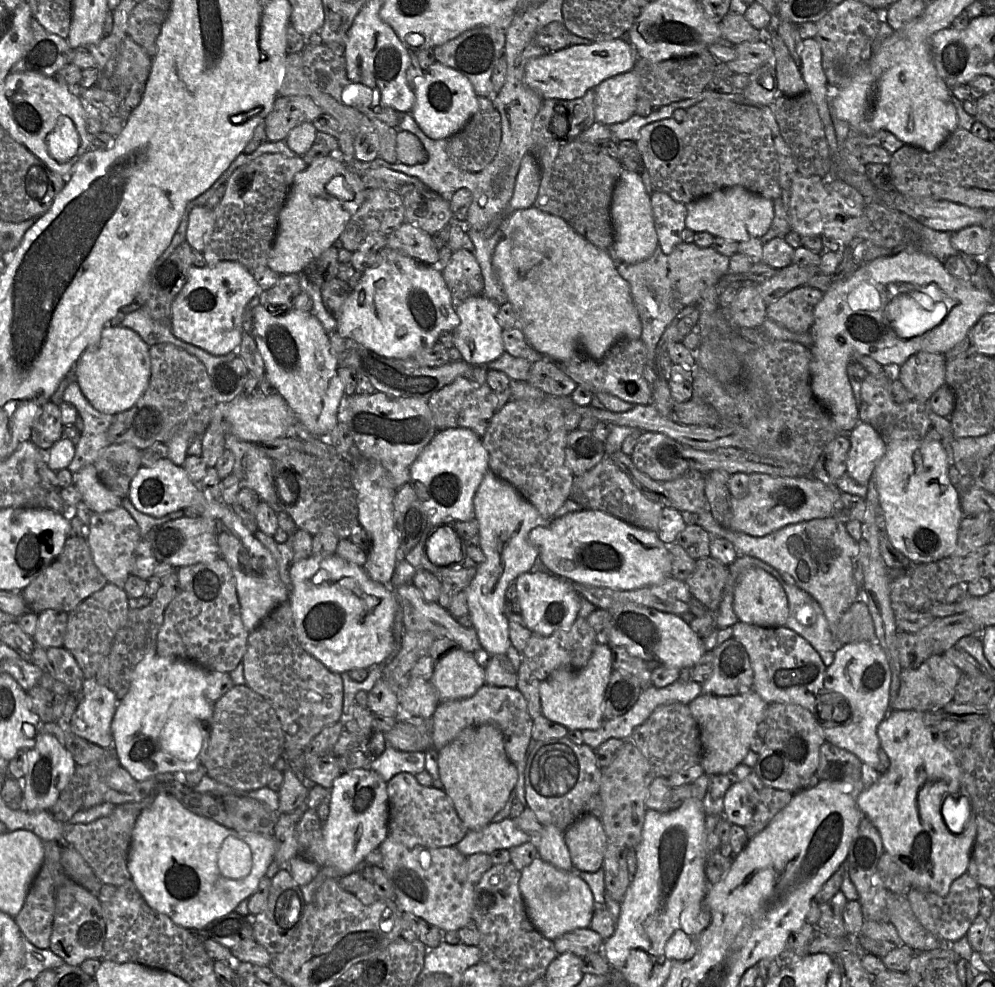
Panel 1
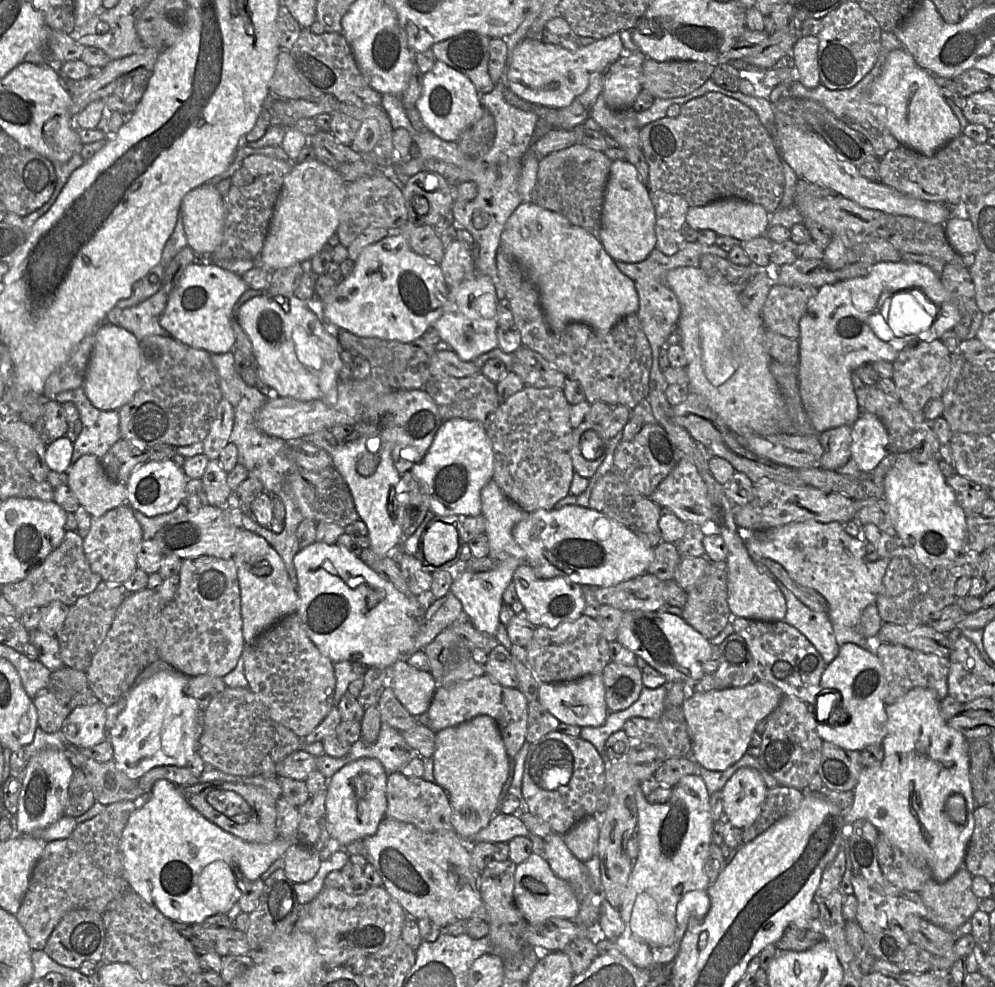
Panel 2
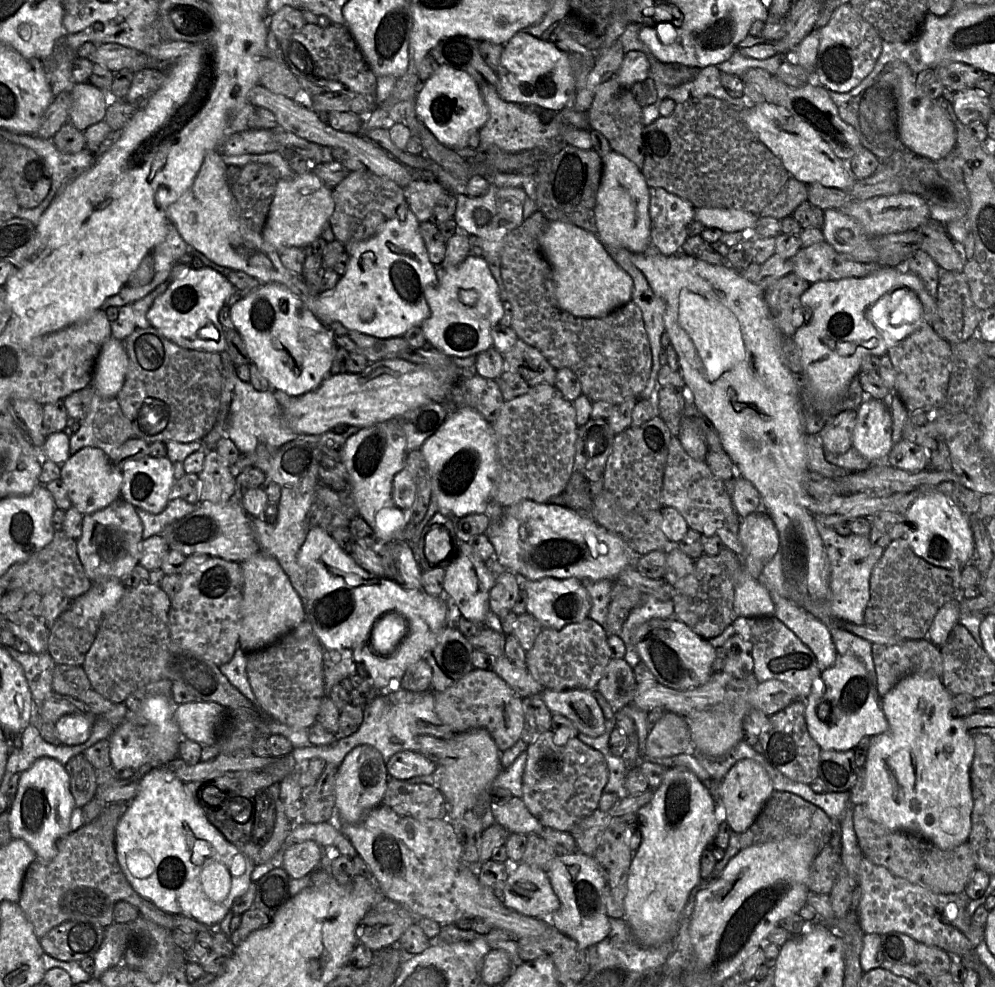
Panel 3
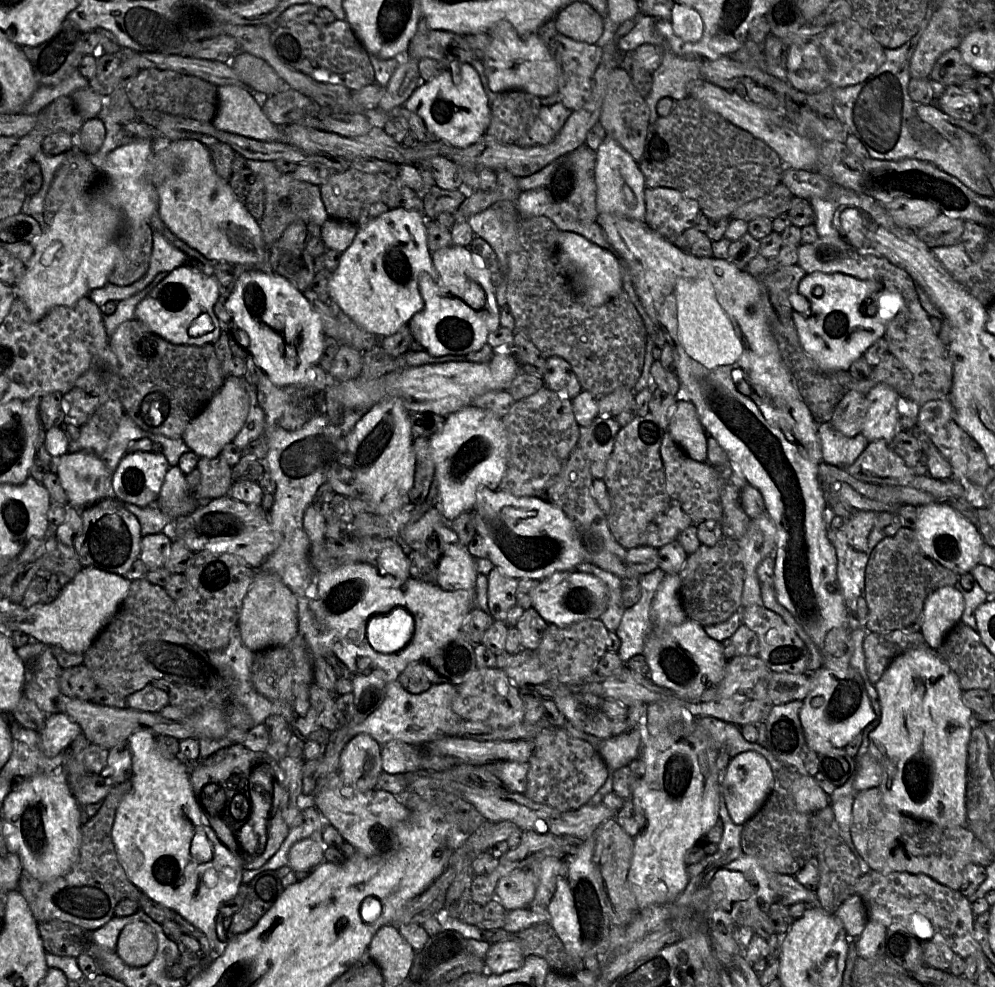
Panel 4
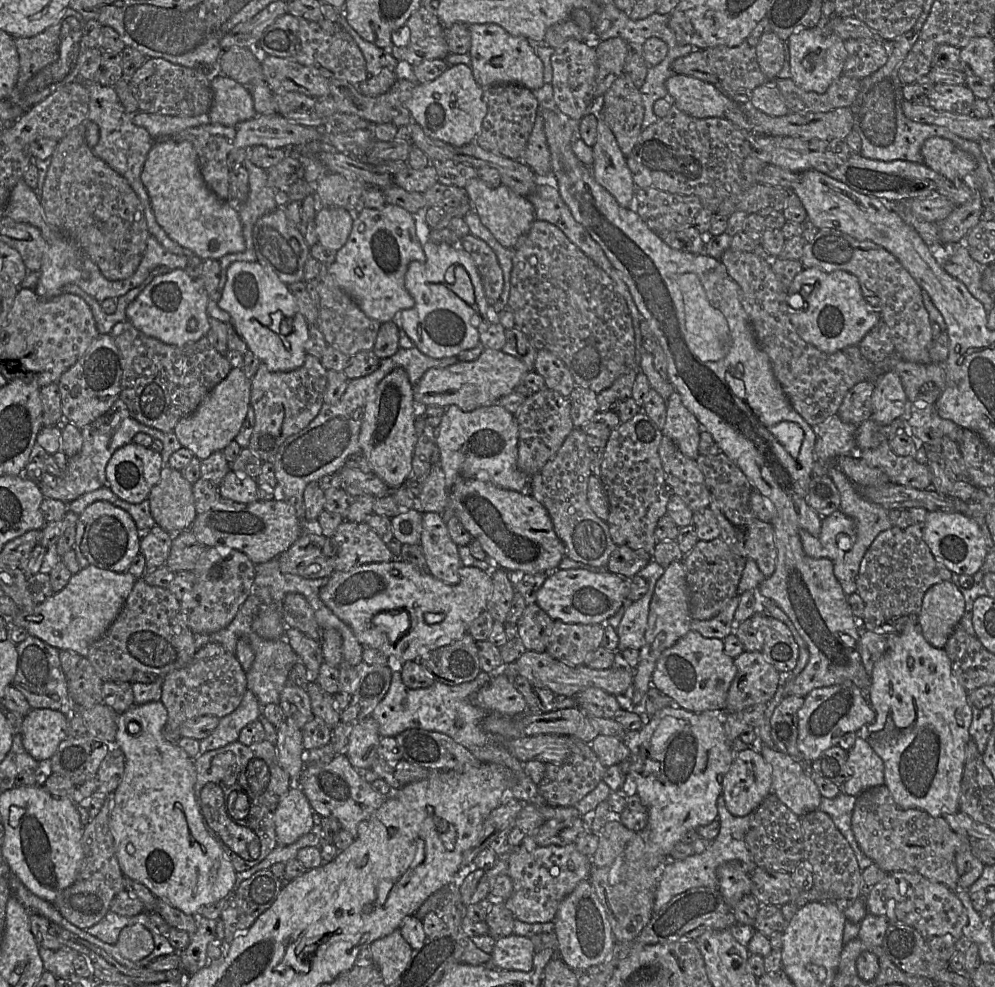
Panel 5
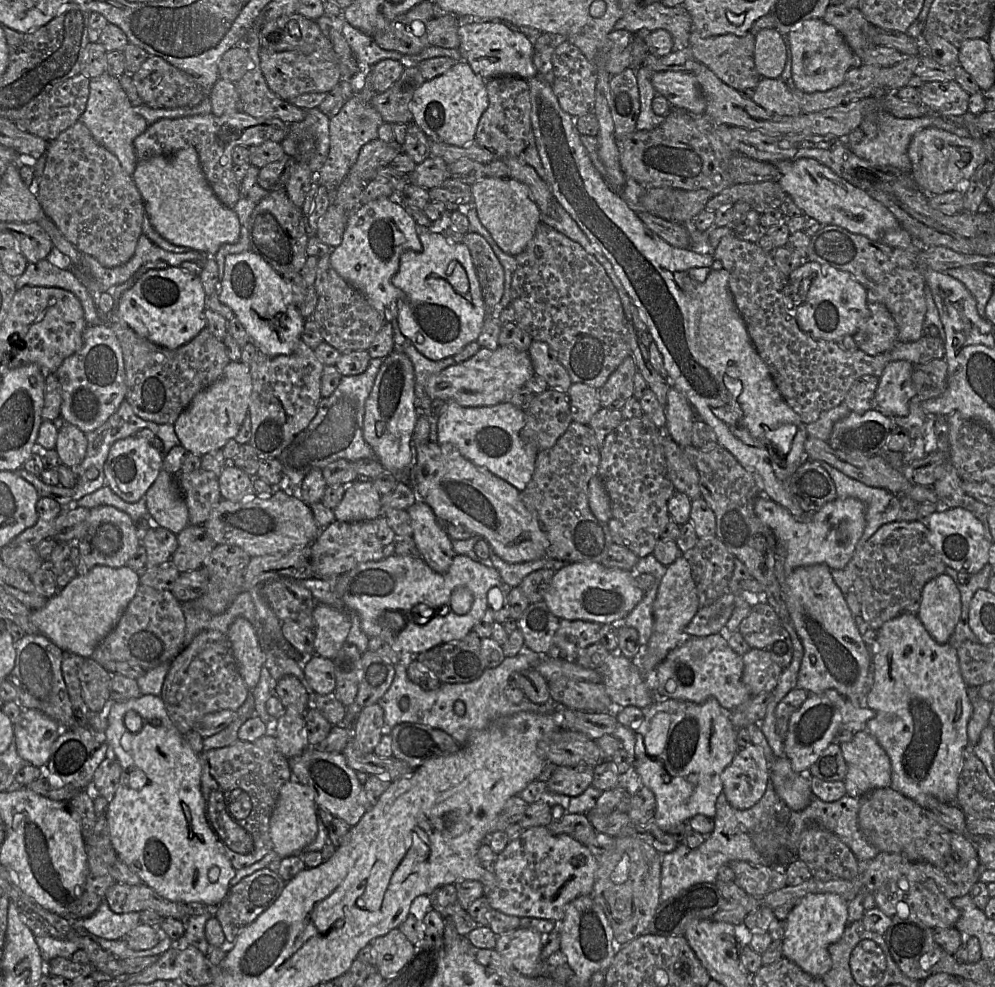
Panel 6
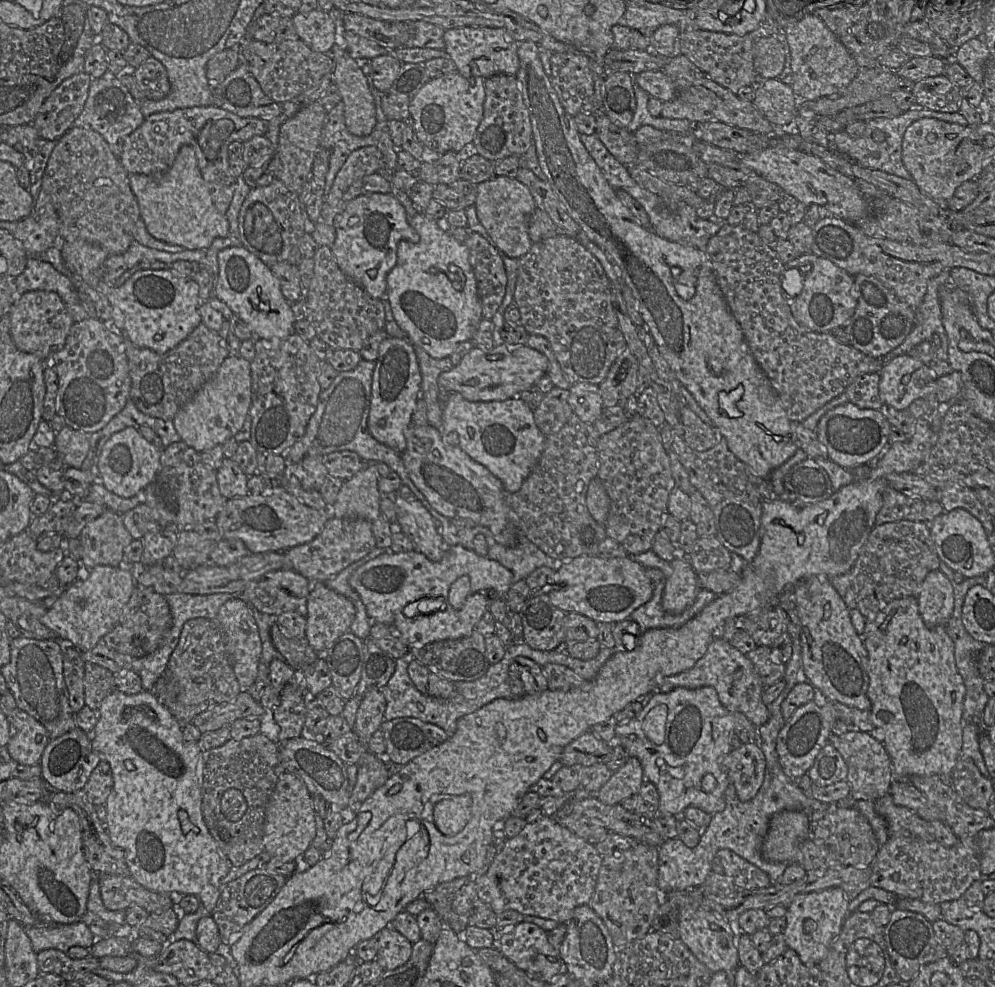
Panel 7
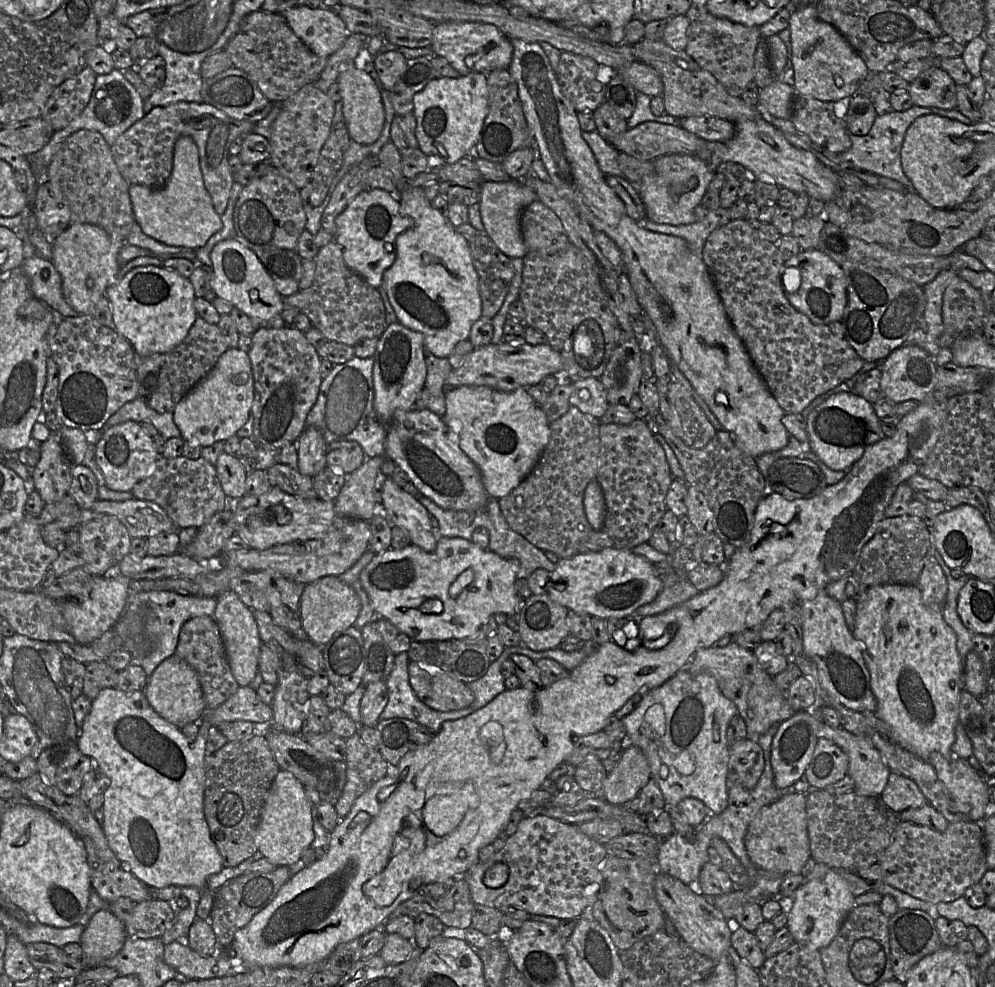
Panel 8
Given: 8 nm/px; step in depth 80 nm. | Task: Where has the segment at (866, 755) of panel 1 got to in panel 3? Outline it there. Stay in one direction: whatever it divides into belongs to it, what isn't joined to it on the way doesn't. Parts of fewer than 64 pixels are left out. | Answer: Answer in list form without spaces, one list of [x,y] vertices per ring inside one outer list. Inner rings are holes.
[[[852,653],[838,655],[836,662],[820,672],[811,693],[805,699],[805,720],[809,734],[821,750],[854,750],[865,737],[873,737],[888,729],[888,721],[881,707],[875,672],[867,670],[863,662]],[[822,703],[829,703],[829,721],[818,716]]]

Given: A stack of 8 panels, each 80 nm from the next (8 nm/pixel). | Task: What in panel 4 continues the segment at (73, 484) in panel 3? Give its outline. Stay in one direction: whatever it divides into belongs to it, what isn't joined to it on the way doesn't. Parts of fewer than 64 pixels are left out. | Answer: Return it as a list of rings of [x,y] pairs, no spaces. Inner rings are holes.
[[[91,451],[67,452],[57,459],[57,468],[57,476],[73,508],[82,510],[115,496],[112,473]]]

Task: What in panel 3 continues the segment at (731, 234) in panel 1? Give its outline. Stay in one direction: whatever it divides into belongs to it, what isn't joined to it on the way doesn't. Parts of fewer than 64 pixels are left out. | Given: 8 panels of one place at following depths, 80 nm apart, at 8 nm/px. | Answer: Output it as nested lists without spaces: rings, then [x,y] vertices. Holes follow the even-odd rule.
[[[695,208],[694,220],[701,222],[706,228],[716,227],[723,232],[751,233],[759,219],[759,215],[734,208]]]

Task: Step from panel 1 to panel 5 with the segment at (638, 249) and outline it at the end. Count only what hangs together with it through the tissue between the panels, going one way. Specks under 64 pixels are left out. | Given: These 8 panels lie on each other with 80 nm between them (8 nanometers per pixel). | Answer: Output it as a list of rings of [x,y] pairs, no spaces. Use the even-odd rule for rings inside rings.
[[[595,99],[594,112],[598,120],[598,137],[593,146],[592,174],[624,208],[634,208],[636,186],[627,164],[627,157],[602,114],[602,99]]]

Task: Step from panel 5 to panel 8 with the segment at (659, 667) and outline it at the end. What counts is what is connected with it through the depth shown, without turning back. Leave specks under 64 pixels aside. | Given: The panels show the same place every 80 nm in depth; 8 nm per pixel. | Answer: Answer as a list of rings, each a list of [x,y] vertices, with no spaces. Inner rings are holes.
[[[734,641],[726,647],[712,646],[697,650],[683,669],[692,674],[704,672],[712,675],[723,695],[737,706],[738,715],[744,720],[750,736],[766,732],[796,712],[788,701],[787,691],[776,686],[774,678],[760,667],[754,653]]]

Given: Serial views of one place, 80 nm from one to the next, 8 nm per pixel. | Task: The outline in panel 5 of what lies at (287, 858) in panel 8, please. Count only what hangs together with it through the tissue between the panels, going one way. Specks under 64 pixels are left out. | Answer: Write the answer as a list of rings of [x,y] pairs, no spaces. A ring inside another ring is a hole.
[[[298,784],[290,787],[275,811],[275,831],[277,844],[290,845],[313,827],[314,811]]]

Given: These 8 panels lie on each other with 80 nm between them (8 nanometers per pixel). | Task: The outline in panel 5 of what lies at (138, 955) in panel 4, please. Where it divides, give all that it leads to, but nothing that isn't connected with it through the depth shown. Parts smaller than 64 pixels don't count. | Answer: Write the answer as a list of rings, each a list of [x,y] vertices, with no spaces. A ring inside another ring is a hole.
[[[142,924],[123,928],[115,945],[122,957],[132,962],[144,959],[155,948],[152,933]]]

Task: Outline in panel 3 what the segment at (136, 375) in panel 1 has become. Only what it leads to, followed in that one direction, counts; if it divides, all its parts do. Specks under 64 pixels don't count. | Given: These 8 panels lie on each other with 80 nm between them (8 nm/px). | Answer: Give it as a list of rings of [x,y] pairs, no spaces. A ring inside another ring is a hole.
[[[111,337],[100,350],[89,386],[104,398],[116,398],[124,384],[128,365],[123,341]]]

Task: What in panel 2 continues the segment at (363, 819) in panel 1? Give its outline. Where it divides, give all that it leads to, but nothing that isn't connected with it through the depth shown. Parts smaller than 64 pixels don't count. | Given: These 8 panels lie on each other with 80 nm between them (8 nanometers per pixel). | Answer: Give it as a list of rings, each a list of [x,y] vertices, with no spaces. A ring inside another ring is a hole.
[[[360,758],[344,765],[327,783],[326,828],[339,848],[374,835],[387,810],[387,779],[382,764],[375,758]]]

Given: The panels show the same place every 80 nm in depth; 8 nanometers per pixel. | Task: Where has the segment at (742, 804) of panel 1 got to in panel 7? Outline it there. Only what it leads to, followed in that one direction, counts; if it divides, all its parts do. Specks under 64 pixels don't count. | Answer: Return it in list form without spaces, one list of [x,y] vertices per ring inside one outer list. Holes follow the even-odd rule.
[[[754,742],[732,749],[727,758],[727,775],[740,801],[747,802],[756,796],[764,780],[765,768],[764,753]]]

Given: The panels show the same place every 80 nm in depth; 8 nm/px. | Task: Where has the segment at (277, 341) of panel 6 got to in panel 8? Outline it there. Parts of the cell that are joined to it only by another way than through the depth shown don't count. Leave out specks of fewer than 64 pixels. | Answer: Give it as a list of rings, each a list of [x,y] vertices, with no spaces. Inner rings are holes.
[[[230,238],[218,242],[211,251],[211,286],[218,297],[230,302],[262,325],[279,323],[285,309],[284,297],[278,293],[273,279],[263,266],[257,254],[238,241]]]

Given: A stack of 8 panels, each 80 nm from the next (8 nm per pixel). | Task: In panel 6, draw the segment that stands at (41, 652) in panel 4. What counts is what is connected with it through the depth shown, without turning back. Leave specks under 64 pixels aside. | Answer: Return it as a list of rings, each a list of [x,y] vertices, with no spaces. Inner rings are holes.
[[[40,633],[25,635],[14,643],[14,647],[16,650],[15,666],[6,680],[16,689],[19,705],[22,709],[42,711],[58,723],[62,732],[71,729],[74,726],[74,716],[62,675],[63,651]]]

